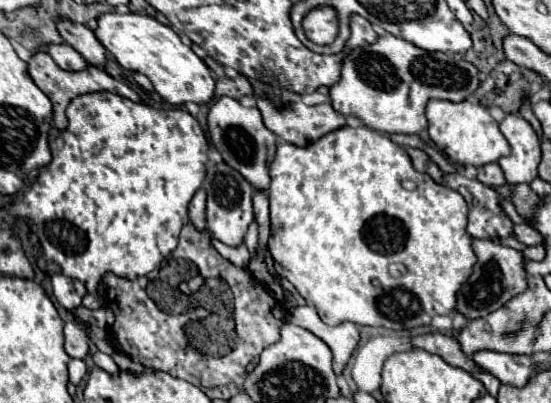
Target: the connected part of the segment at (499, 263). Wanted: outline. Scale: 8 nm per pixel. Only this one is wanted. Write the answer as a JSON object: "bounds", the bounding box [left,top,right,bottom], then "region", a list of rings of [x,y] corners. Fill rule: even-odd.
{"bounds":[457,239,527,319],"region":[[[473,239],[473,251],[477,255],[477,263],[473,267],[473,273],[467,283],[457,293],[457,311],[461,311],[469,319],[485,317],[497,309],[501,309],[511,297],[523,293],[527,289],[527,273],[525,273],[525,255],[517,249]]]}

